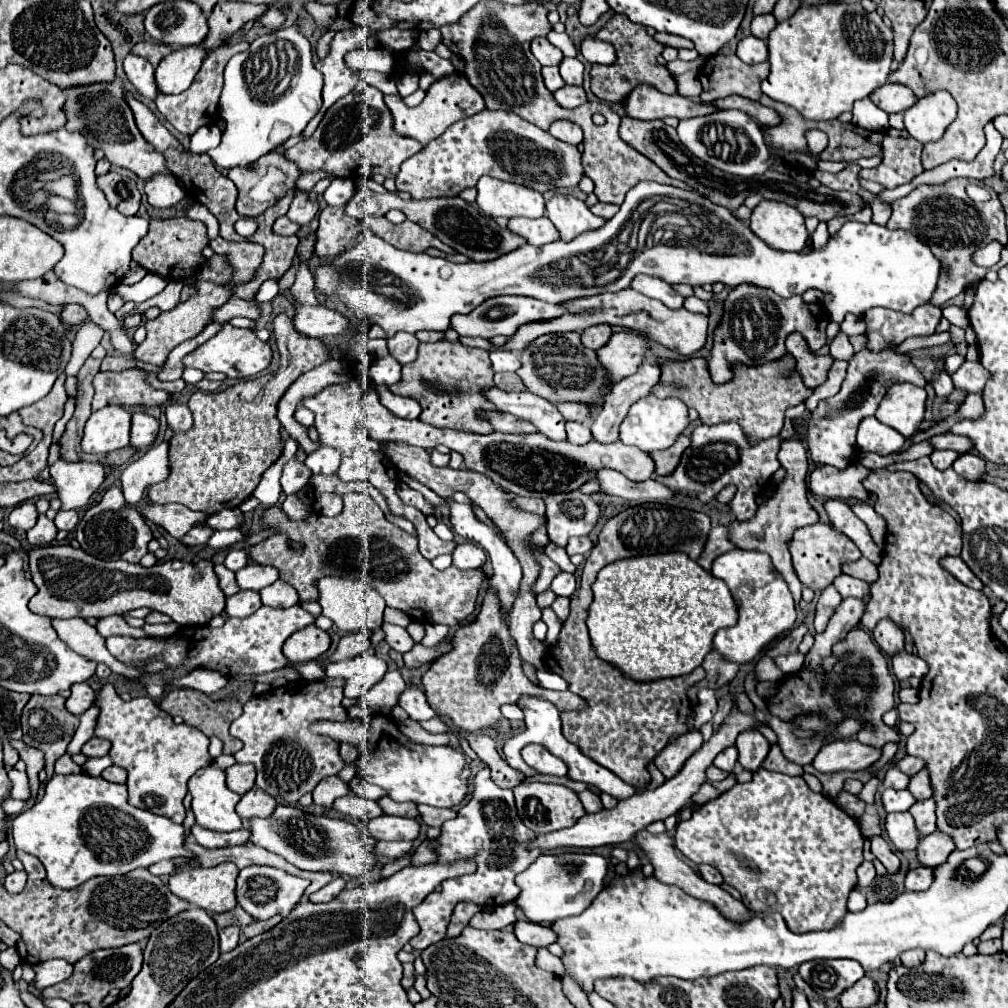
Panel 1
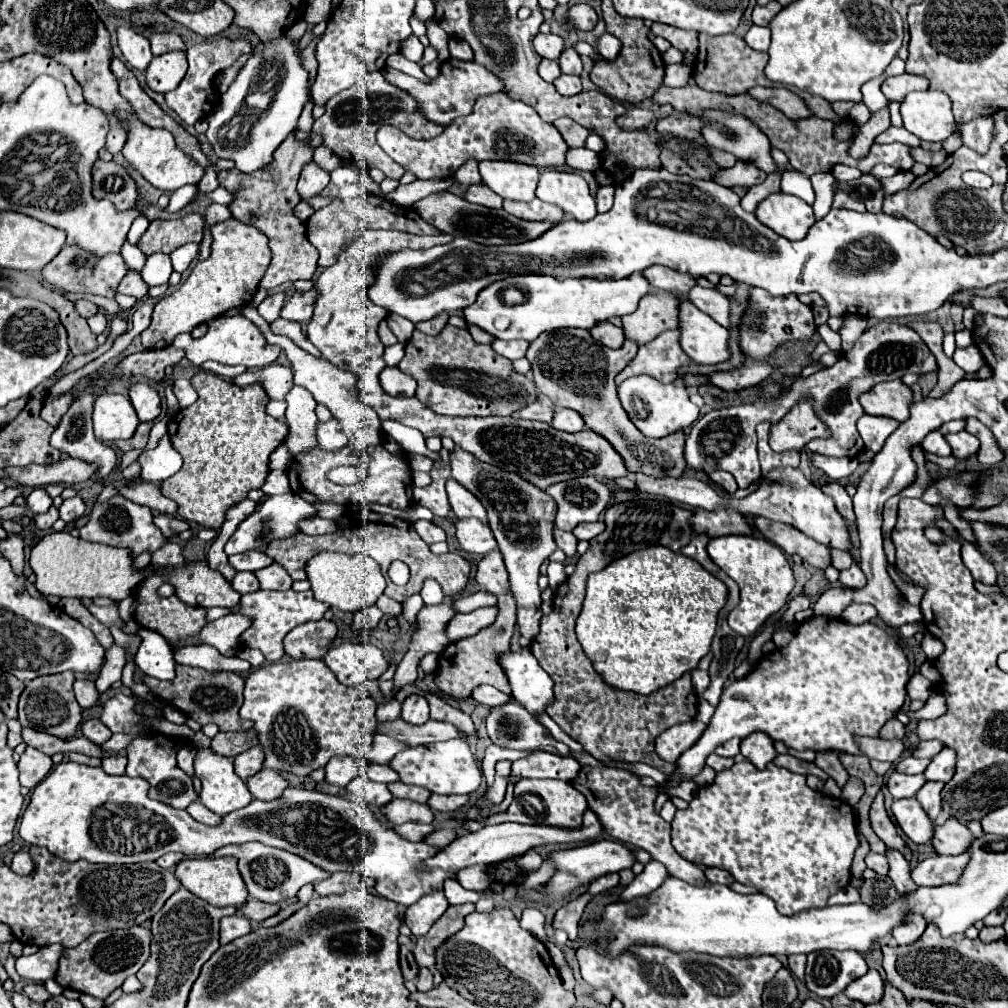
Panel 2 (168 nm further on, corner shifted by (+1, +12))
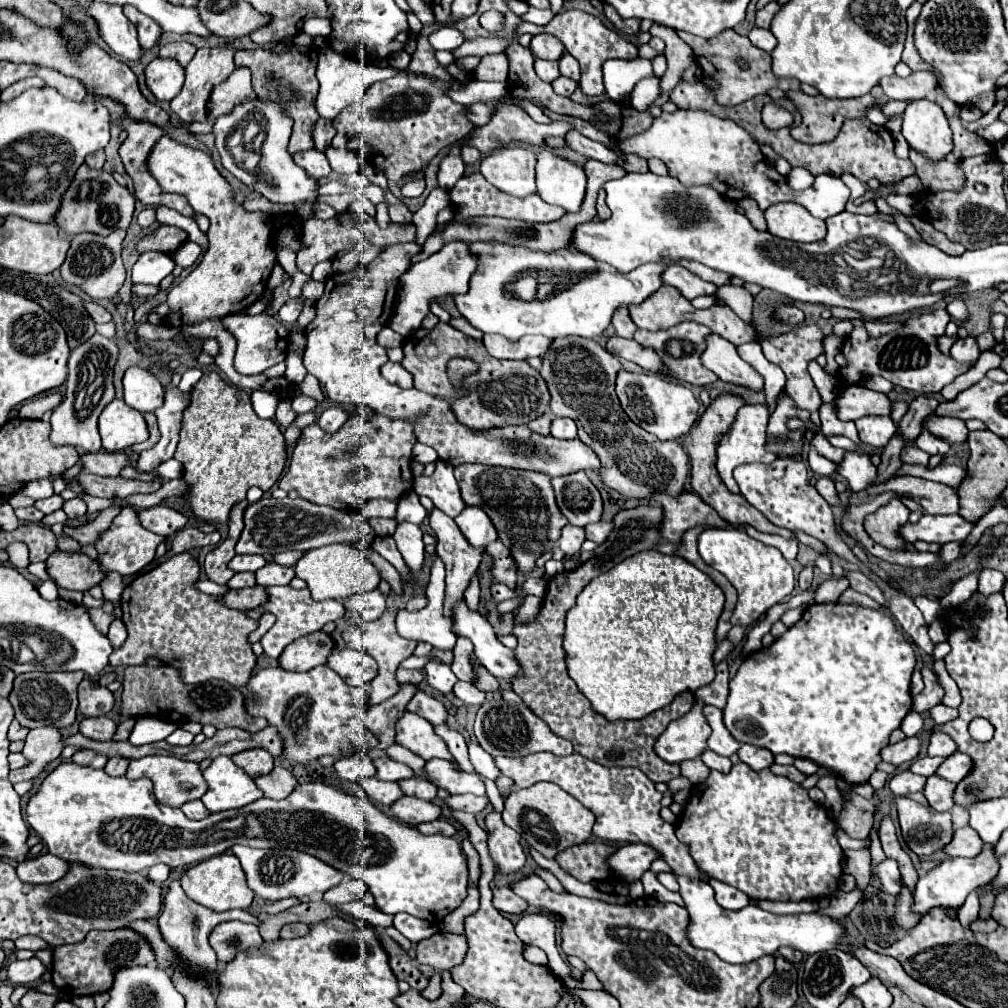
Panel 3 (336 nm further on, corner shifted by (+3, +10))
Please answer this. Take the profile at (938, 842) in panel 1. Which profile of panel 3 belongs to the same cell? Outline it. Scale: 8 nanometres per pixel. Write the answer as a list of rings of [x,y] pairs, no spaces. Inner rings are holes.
[[[965,826],[965,828],[959,828],[955,830],[951,842],[943,848],[945,854],[949,856],[963,856],[963,858],[973,858],[981,852],[983,848],[983,842],[979,840],[979,836],[975,836],[975,830]]]

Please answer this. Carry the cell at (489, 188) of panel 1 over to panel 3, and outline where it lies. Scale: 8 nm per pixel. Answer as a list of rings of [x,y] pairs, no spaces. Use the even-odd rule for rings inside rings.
[[[503,148],[481,160],[481,174],[497,190],[511,196],[535,194],[535,152],[527,148]]]

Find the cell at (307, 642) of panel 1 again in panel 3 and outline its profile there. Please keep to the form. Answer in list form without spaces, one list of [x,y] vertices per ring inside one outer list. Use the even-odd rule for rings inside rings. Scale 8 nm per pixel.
[[[323,630],[311,632],[309,636],[301,636],[299,640],[291,642],[283,650],[283,654],[279,656],[279,666],[285,670],[307,672],[319,664],[325,664],[333,646],[333,638]]]

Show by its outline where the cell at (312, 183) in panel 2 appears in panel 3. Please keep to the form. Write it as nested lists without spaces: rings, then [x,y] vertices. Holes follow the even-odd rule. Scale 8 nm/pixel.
[[[315,148],[295,154],[295,164],[299,164],[307,172],[307,176],[313,180],[321,180],[331,174],[331,166],[329,166],[325,154]]]

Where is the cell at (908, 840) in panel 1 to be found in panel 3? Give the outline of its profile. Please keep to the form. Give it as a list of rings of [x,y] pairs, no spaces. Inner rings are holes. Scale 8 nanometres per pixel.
[[[897,798],[897,812],[899,812],[899,824],[901,824],[901,832],[903,838],[907,842],[907,846],[919,856],[931,856],[935,850],[941,850],[953,836],[953,824],[951,824],[951,814],[949,812],[929,812],[925,810],[919,802],[911,800],[911,798]]]

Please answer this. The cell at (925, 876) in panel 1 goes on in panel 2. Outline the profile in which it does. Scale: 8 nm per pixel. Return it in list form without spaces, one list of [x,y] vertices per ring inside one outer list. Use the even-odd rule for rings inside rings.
[[[969,852],[959,856],[931,856],[917,864],[911,872],[913,882],[917,886],[943,886],[959,882],[961,870],[965,870],[969,862]]]

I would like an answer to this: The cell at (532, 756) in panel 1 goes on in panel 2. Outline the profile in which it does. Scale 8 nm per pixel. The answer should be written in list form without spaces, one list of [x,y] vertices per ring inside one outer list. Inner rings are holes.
[[[509,700],[503,706],[489,710],[485,720],[487,734],[493,744],[505,746],[511,750],[535,750],[543,744],[551,744],[559,750],[561,756],[569,754],[569,746],[555,740],[551,732],[541,726],[519,702]]]

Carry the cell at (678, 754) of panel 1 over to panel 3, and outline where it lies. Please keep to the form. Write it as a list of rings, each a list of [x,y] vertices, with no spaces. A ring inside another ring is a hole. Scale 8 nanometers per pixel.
[[[697,702],[691,712],[671,722],[667,730],[657,738],[655,752],[669,764],[681,764],[683,760],[697,758],[707,748],[711,726],[703,718],[703,702]]]

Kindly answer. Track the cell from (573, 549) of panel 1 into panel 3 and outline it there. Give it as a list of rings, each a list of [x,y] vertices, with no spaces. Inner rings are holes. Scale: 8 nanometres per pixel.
[[[595,522],[595,524],[587,524],[585,526],[585,536],[587,540],[593,540],[595,544],[601,544],[611,532],[611,522]]]

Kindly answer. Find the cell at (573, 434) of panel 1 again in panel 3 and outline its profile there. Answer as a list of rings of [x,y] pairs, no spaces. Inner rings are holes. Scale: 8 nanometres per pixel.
[[[555,418],[553,424],[551,424],[551,434],[555,438],[575,438],[577,426],[571,418]]]

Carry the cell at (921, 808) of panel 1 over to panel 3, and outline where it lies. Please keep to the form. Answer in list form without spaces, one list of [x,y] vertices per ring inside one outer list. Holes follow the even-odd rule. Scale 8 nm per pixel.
[[[933,774],[927,778],[923,794],[929,800],[931,808],[935,808],[937,812],[947,812],[953,806],[953,790],[955,790],[955,784]]]

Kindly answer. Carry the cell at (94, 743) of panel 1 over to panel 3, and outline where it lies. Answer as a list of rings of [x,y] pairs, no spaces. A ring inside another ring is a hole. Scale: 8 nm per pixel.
[[[99,716],[99,718],[83,718],[79,724],[79,732],[91,740],[111,740],[115,734],[115,722],[107,716]]]

